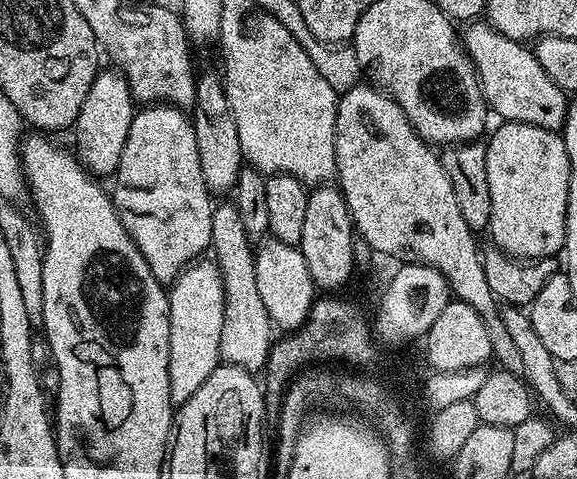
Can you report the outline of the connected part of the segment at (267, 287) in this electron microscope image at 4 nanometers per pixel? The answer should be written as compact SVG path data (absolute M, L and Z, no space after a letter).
M270 237L256 247L253 263L255 284L259 288L259 296L263 296L263 304L274 327L281 332L297 330L305 322L315 301L315 287L311 272L307 272L307 260L303 260L303 252L297 246L283 244L277 238Z

